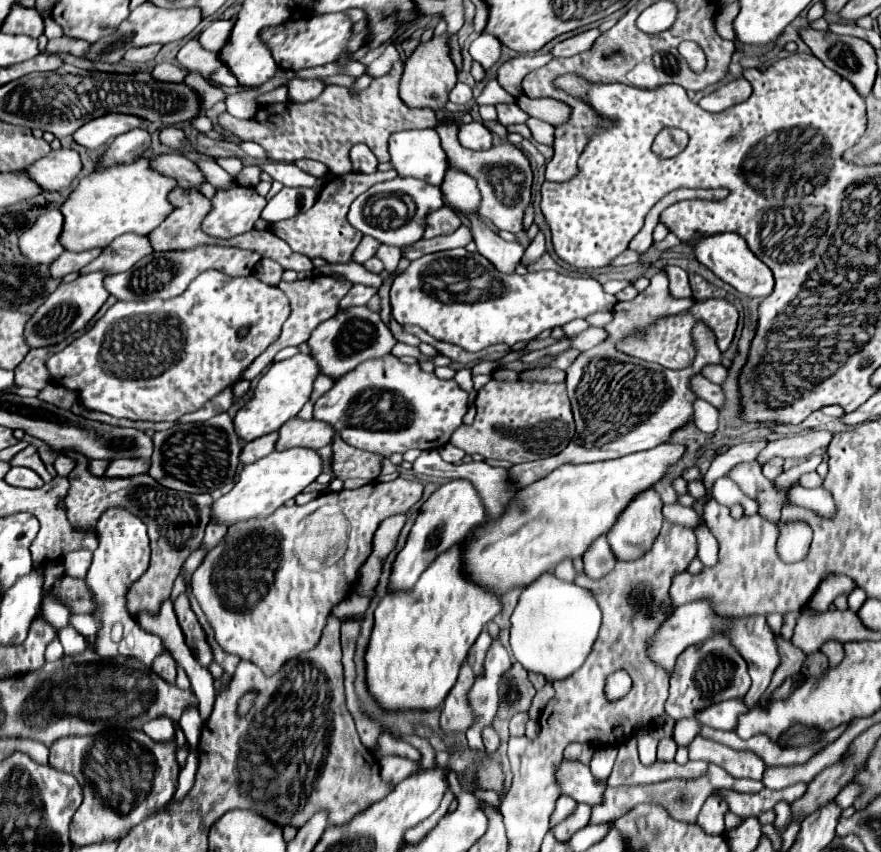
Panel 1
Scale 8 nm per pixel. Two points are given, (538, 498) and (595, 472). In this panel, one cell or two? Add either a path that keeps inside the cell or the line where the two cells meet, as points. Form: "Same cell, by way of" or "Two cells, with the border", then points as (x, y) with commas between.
Same cell, by way of (567, 493)

